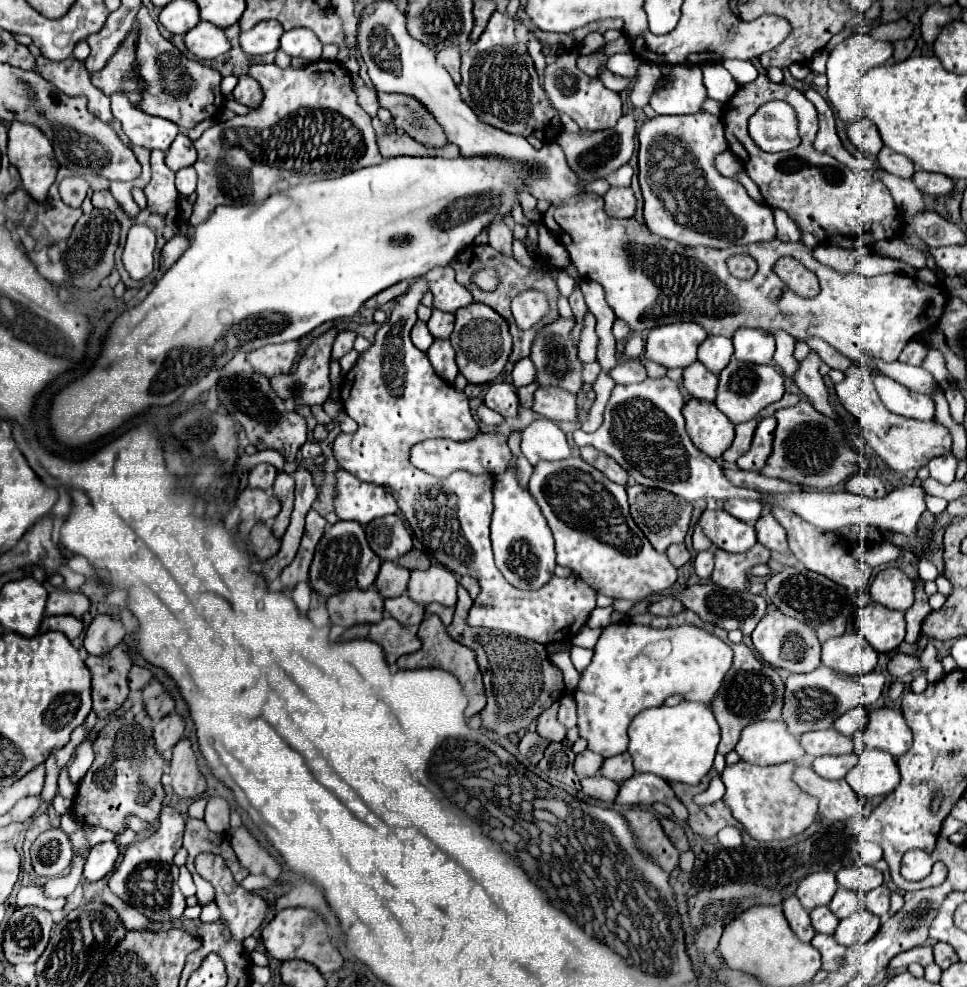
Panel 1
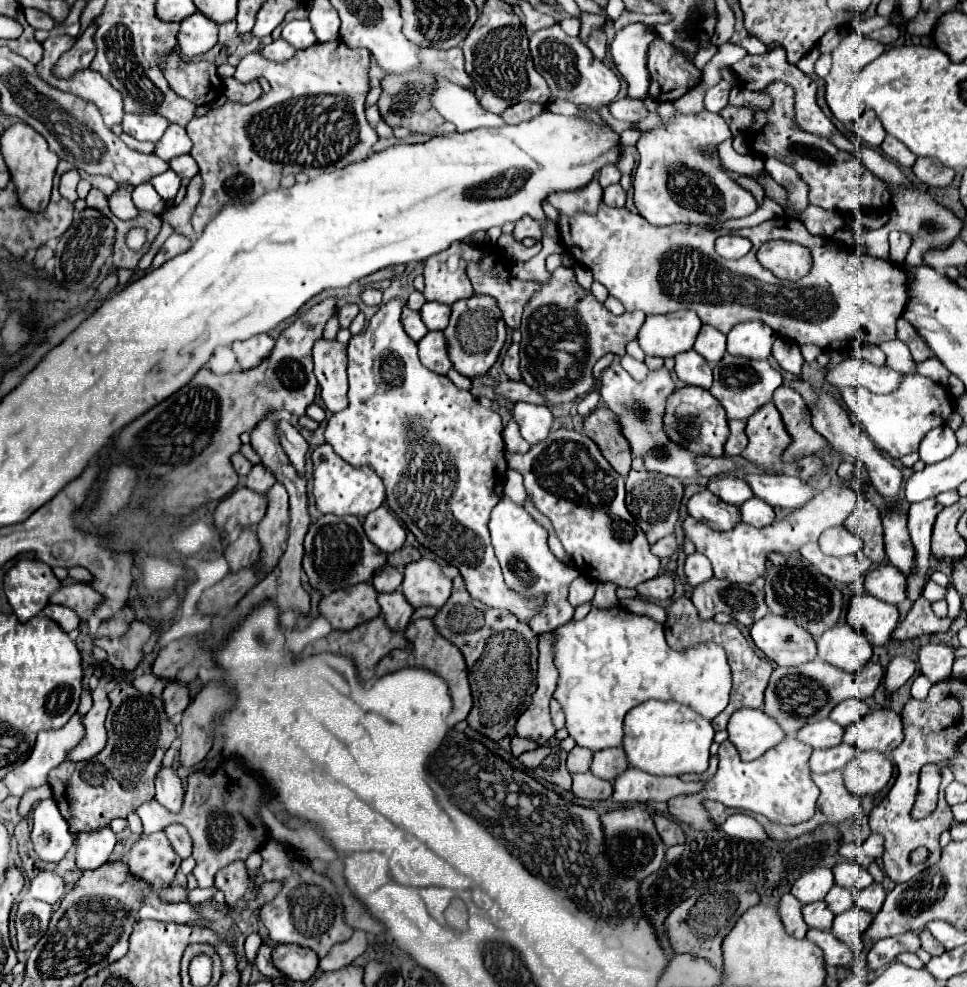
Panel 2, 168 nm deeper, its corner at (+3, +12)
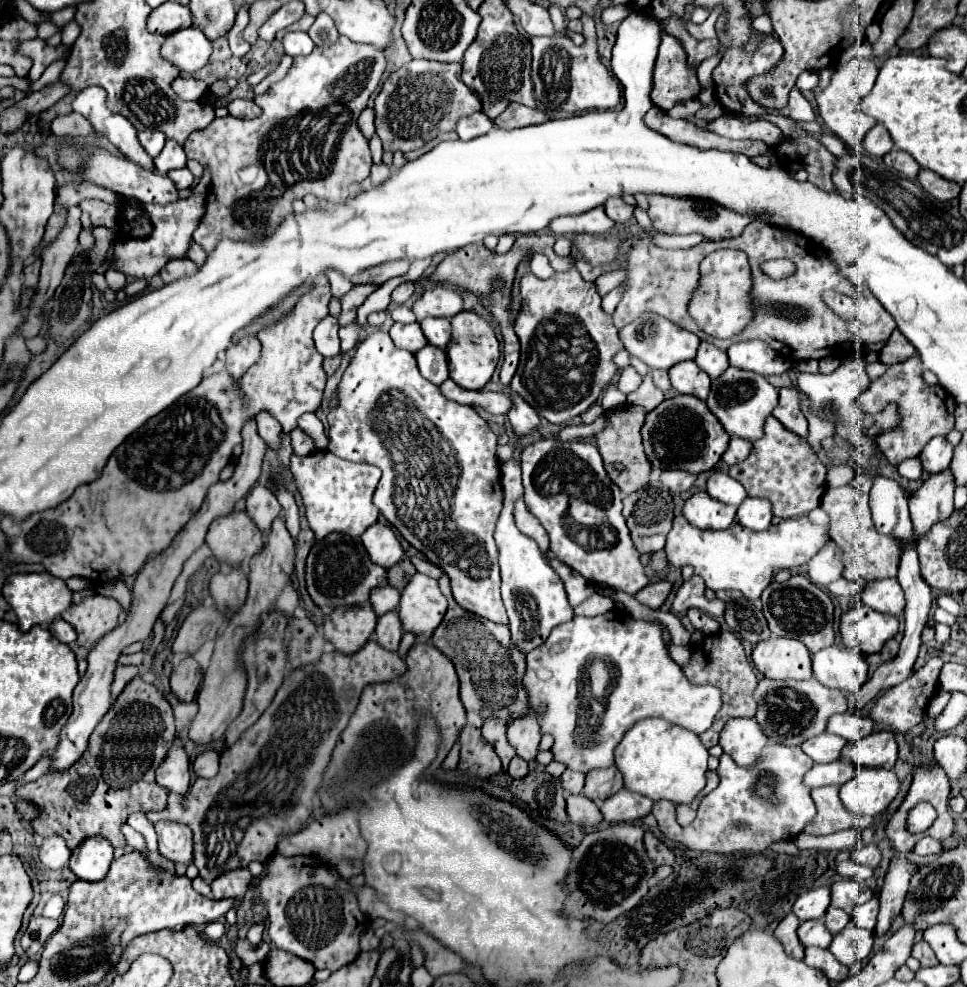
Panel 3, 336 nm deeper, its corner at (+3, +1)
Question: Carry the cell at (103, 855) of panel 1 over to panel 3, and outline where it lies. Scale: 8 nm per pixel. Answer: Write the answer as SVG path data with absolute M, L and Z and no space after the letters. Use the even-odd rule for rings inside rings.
M90 837L72 851L70 869L82 881L100 881L106 877L114 857L114 847L104 837Z

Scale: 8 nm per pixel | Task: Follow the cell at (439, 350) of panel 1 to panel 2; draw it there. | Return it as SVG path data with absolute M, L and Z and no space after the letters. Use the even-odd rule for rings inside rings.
M428 332L418 342L418 350L420 350L420 362L432 372L446 374L452 368L452 362L448 358L446 338L442 332Z

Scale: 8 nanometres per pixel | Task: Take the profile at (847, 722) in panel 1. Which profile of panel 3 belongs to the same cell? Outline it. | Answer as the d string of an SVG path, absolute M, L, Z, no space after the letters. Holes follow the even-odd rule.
M840 713L840 715L832 715L828 719L826 731L840 735L846 741L858 741L872 733L872 721L858 713Z

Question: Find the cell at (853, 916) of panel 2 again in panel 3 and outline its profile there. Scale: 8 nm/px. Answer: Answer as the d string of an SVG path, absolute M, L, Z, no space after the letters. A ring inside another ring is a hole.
M850 921L838 935L834 935L828 949L832 951L832 955L836 955L836 959L840 959L840 963L850 967L856 961L864 961L872 953L872 945L874 933L860 929Z

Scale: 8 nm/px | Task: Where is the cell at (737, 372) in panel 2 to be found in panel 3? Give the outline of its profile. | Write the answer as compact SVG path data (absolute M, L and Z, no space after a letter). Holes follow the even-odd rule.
M728 367L718 379L712 381L712 391L706 399L708 409L718 417L724 429L730 435L736 435L748 441L760 439L764 419L772 413L776 403L778 403L778 389L774 389L766 377L752 371L736 369L736 367Z

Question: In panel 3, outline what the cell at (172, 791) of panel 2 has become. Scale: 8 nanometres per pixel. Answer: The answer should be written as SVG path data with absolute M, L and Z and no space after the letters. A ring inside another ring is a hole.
M172 745L168 759L156 771L156 783L168 793L186 793L190 787L190 761L182 747Z

